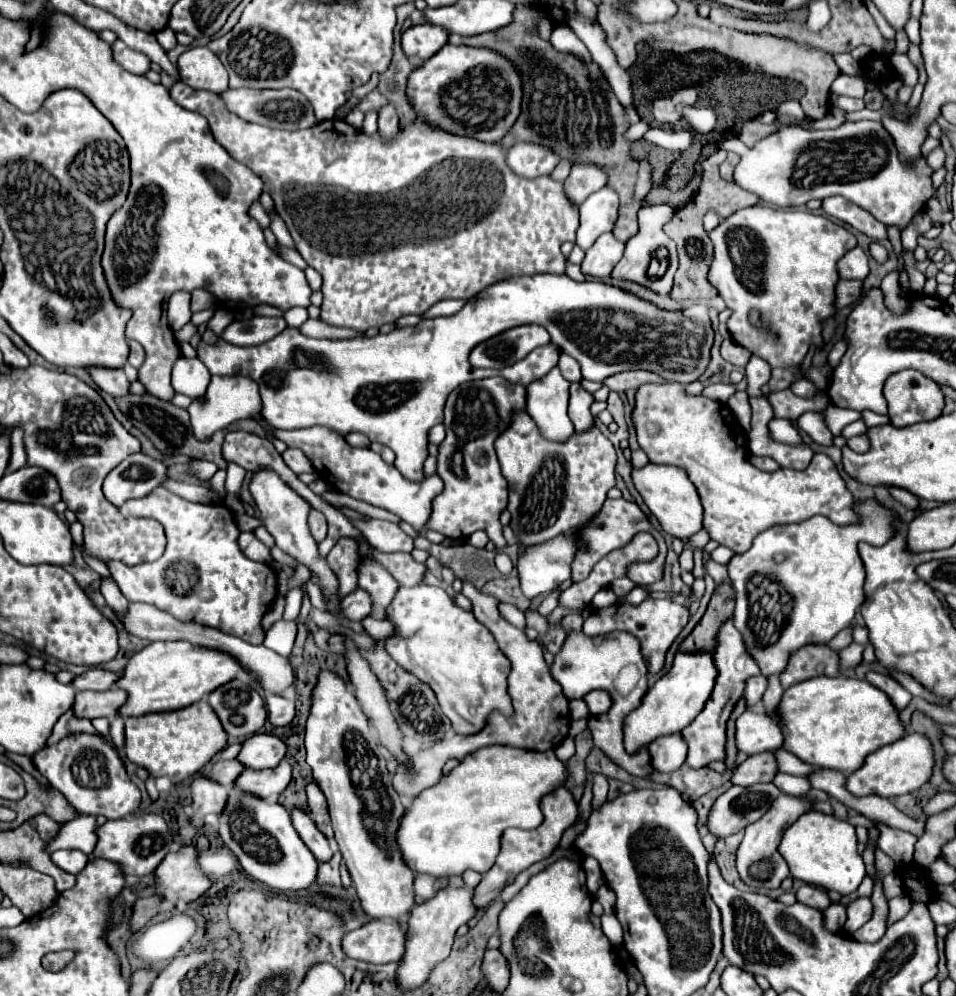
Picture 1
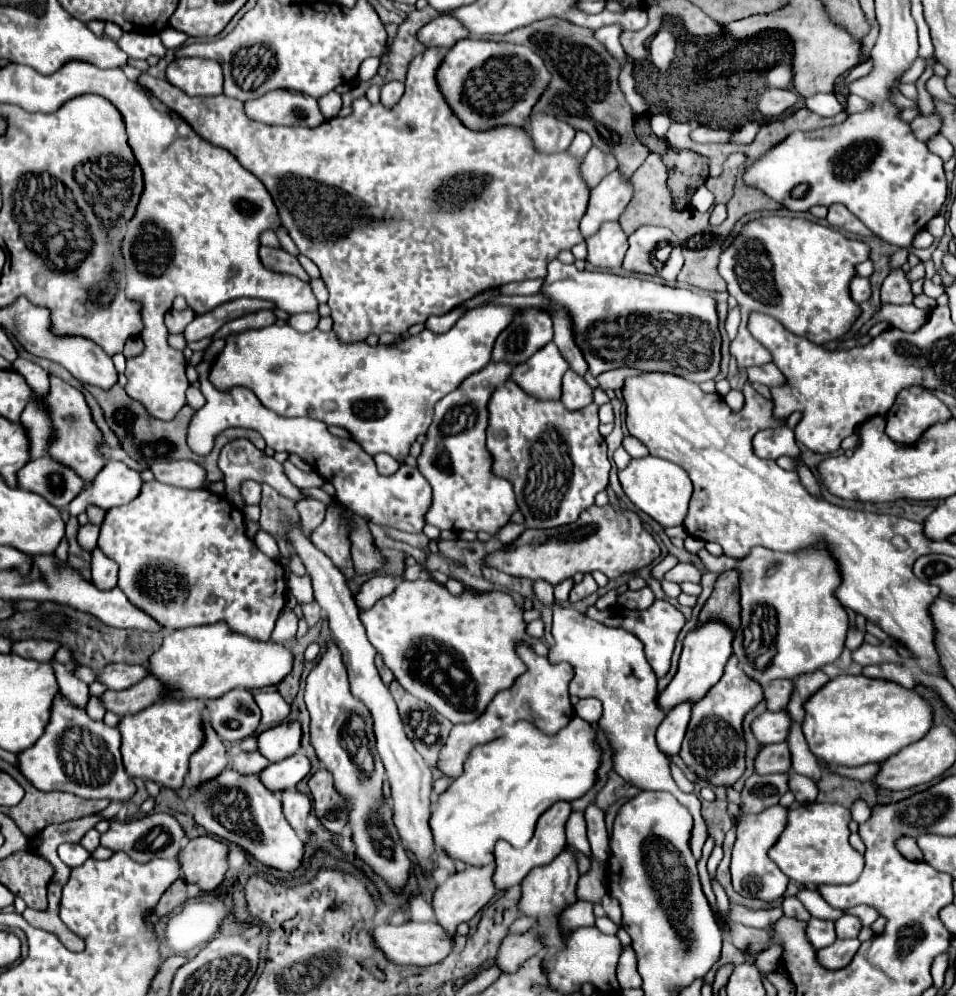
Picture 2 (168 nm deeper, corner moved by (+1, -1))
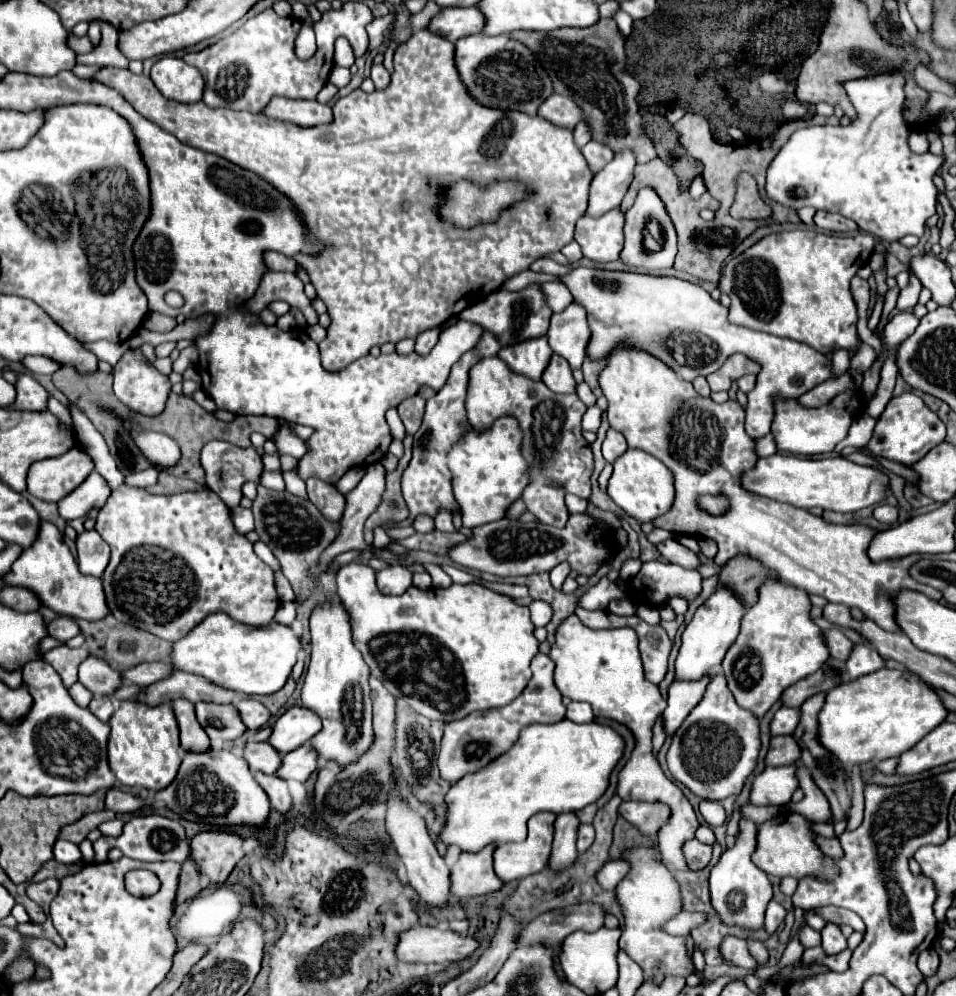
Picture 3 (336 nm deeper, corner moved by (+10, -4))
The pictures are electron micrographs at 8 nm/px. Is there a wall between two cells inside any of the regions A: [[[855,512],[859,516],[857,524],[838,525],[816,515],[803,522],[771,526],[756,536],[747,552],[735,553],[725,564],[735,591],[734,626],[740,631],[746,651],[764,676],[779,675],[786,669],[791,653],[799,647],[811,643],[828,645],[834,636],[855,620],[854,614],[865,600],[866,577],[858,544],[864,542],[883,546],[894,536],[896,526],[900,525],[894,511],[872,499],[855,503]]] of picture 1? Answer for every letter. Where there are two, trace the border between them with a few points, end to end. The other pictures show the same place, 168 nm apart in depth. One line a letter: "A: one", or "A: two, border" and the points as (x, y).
A: one

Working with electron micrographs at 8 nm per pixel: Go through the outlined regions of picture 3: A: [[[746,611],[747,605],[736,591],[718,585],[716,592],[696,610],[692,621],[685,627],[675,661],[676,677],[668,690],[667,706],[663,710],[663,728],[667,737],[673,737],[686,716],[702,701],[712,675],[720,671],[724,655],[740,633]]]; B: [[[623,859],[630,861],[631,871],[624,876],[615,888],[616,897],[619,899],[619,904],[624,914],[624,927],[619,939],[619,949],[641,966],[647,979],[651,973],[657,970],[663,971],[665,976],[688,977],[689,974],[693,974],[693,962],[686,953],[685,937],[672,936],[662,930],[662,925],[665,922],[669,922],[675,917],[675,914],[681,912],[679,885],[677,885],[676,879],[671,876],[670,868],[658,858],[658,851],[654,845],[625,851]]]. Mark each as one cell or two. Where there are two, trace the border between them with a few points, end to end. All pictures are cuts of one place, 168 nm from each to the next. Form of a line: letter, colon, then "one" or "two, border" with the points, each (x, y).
A: two, border (711, 676), (709, 674), (703, 675), (693, 680), (674, 679)
B: one

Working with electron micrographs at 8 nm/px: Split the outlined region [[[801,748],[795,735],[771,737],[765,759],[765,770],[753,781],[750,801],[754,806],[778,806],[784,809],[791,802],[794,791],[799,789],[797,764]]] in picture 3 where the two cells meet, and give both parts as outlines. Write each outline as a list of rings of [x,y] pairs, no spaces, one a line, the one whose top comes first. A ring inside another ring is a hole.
[[[785,734],[771,737],[765,766],[800,764],[801,748],[795,735]]]
[[[797,764],[768,766],[756,776],[751,786],[750,801],[754,806],[778,806],[784,809],[799,789]]]

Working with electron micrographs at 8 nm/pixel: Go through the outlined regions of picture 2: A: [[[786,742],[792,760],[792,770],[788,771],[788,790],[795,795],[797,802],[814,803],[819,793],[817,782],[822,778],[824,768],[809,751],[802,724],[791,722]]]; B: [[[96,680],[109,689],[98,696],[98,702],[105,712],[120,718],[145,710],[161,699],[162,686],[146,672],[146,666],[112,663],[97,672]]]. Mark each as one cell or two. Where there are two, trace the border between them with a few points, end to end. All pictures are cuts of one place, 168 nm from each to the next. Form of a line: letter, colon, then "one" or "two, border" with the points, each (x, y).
A: two, border (792, 770), (798, 774), (811, 777), (816, 782)
B: two, border (147, 673), (126, 688), (109, 690)

